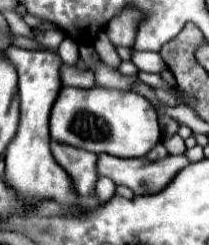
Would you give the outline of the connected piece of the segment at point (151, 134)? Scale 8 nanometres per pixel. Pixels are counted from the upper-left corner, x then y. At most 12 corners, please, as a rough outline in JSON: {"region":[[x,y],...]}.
{"region":[[63,85],[51,137],[91,153],[149,153],[157,113],[133,91]]}

